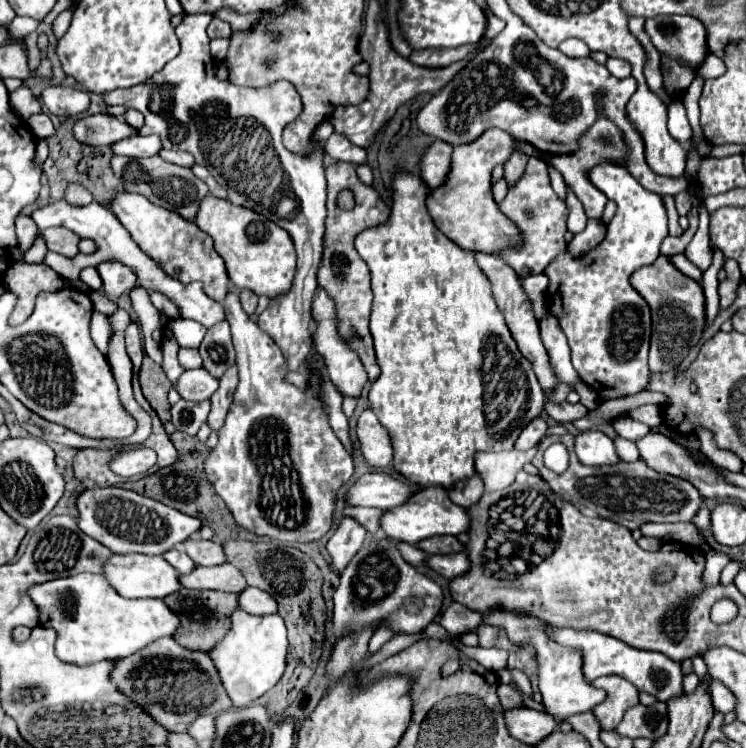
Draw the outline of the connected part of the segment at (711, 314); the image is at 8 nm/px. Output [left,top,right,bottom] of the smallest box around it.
[702,249,724,325]

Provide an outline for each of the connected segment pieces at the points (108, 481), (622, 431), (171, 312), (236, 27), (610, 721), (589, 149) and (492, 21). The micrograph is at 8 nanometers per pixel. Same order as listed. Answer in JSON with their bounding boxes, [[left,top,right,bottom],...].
[[74,449,132,487],[612,415,650,441],[150,293,180,319],[216,9,262,31],[592,675,640,731],[544,117,626,219],[486,15,505,38]]

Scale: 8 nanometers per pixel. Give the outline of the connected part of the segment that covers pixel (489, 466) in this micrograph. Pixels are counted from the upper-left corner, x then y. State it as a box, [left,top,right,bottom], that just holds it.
[474,449,536,491]

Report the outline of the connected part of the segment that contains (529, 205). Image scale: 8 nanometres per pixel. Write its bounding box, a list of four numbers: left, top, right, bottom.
[500,157,568,275]

